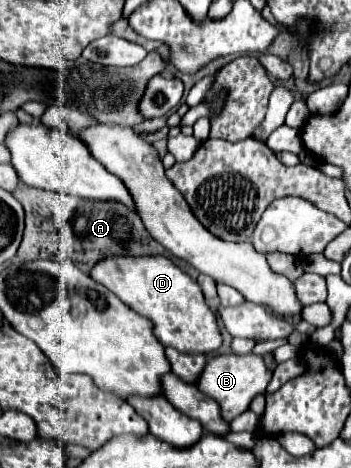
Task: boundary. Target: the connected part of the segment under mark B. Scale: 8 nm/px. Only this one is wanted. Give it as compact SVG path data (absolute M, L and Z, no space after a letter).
M221 354L215 356L207 362L205 372L201 374L201 384L197 384L197 388L207 394L209 398L213 398L215 402L219 402L223 416L231 422L237 414L241 414L243 410L249 408L251 400L259 394L263 394L267 390L267 384L271 382L273 372L267 368L265 356L259 354Z

